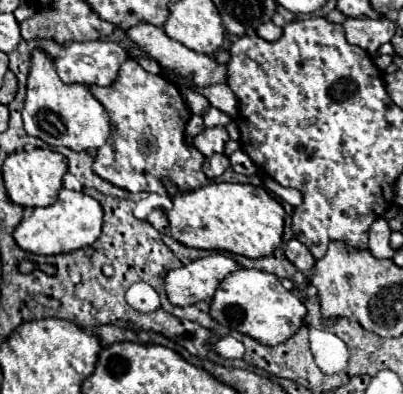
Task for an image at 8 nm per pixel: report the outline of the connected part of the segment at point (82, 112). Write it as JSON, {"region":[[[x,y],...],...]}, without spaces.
{"region":[[[35,51],[31,57],[23,123],[29,135],[39,137],[51,147],[69,147],[73,151],[87,153],[95,153],[99,147],[103,147],[111,131],[107,109],[93,97],[93,93],[85,85],[65,85],[57,77],[53,63],[43,51]]]}

